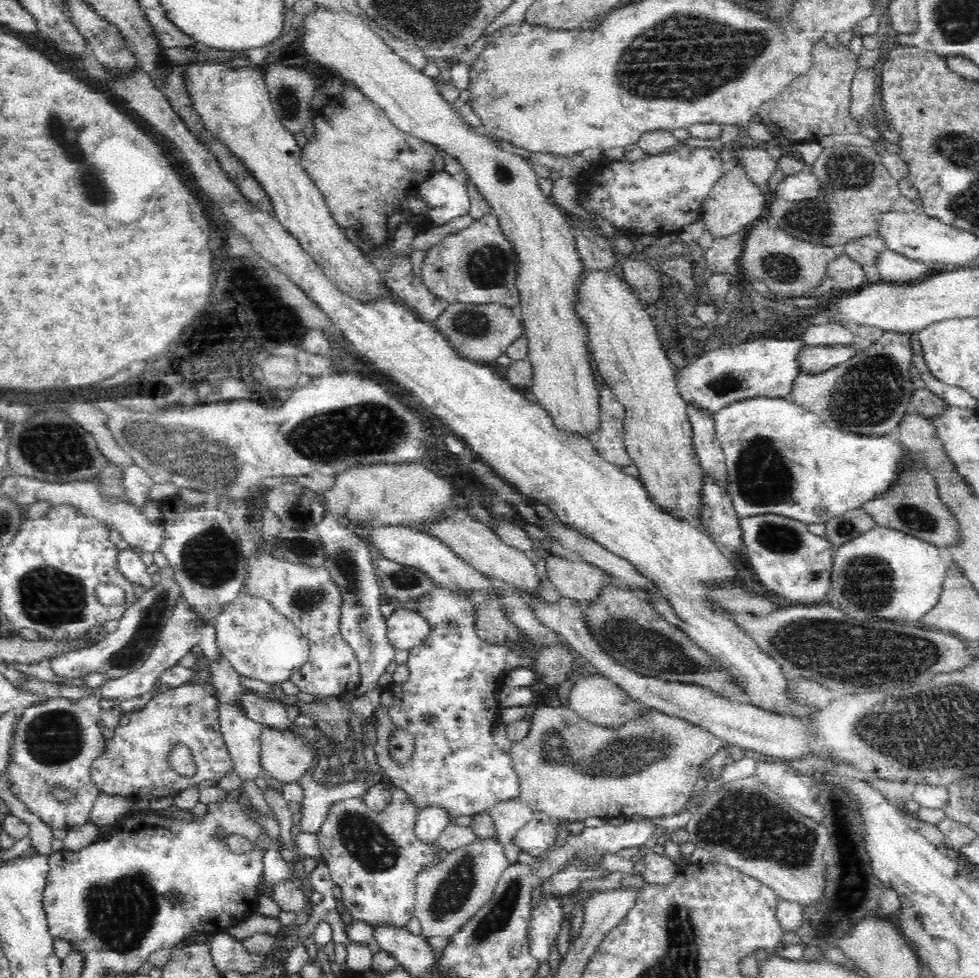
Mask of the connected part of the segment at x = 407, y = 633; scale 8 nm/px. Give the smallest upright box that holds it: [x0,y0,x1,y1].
[387,608,431,650]

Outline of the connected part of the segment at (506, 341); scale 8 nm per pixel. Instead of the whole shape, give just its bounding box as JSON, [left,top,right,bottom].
[433,303,524,364]

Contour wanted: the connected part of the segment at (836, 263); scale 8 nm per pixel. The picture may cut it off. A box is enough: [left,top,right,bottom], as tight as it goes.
[828,253,866,295]

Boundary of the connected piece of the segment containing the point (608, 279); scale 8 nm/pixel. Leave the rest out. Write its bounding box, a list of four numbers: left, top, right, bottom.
[576,270,706,526]

